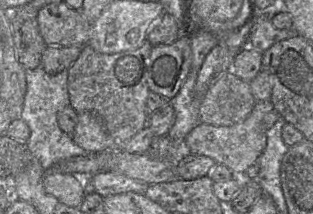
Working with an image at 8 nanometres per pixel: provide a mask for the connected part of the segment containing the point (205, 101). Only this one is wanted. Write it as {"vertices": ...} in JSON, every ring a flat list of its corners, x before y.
{"vertices":[[229,70,200,99,199,120,214,126,232,126,244,121,255,104,249,83]]}

